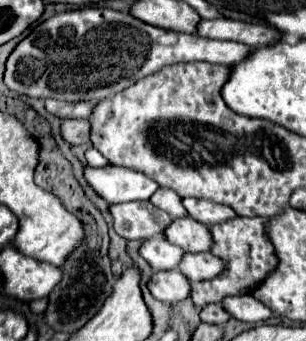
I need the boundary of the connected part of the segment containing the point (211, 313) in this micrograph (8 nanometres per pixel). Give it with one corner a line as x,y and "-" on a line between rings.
209,304
205,308
201,308
201,322
209,322
209,324
223,324
229,320
229,314
223,310
221,304

